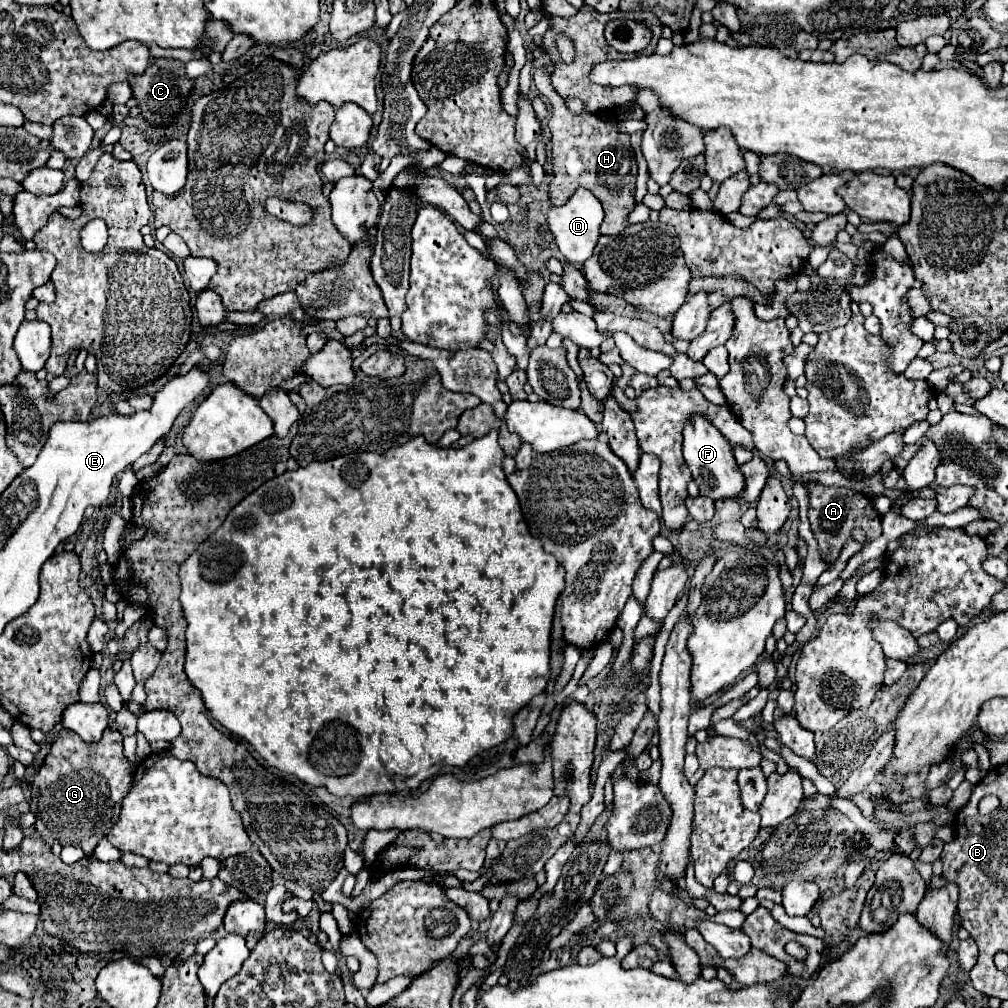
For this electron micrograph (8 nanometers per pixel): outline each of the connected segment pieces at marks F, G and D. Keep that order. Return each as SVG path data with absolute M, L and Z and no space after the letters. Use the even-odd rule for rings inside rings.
M693 416L685 430L683 430L683 454L689 470L693 472L693 480L699 486L701 496L709 496L711 500L729 500L729 498L739 498L745 486L743 472L739 470L731 444L721 436L721 432L701 416Z
M63 728L53 738L49 756L35 774L31 800L31 812L37 816L35 828L49 842L81 846L85 854L91 854L119 820L121 800L131 782L133 766L123 754L123 736L117 730L107 730L97 744L87 744Z
M577 188L577 192L563 206L551 206L547 212L549 232L553 234L559 252L573 264L583 264L593 254L601 222L603 222L603 206L587 188Z

